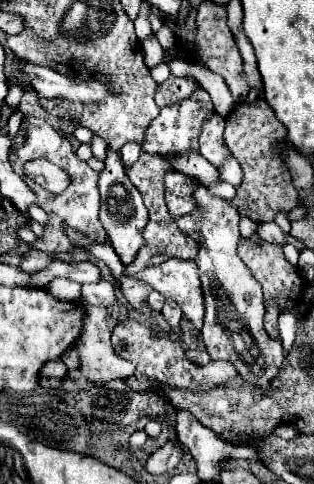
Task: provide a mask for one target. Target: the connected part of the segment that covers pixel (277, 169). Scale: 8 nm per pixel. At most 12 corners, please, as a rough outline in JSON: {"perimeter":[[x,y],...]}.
{"perimeter":[[263,98],[227,116],[245,174],[243,216],[271,222],[297,206],[283,158],[287,130]]}

